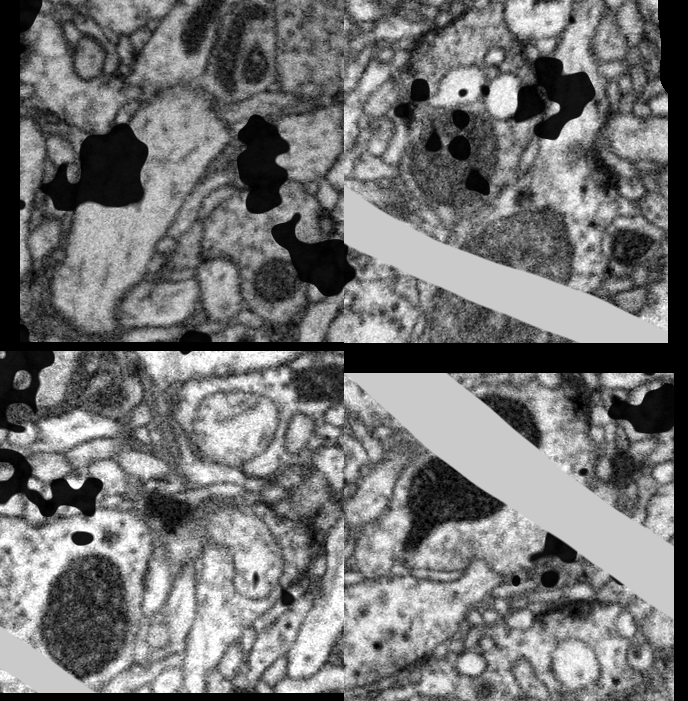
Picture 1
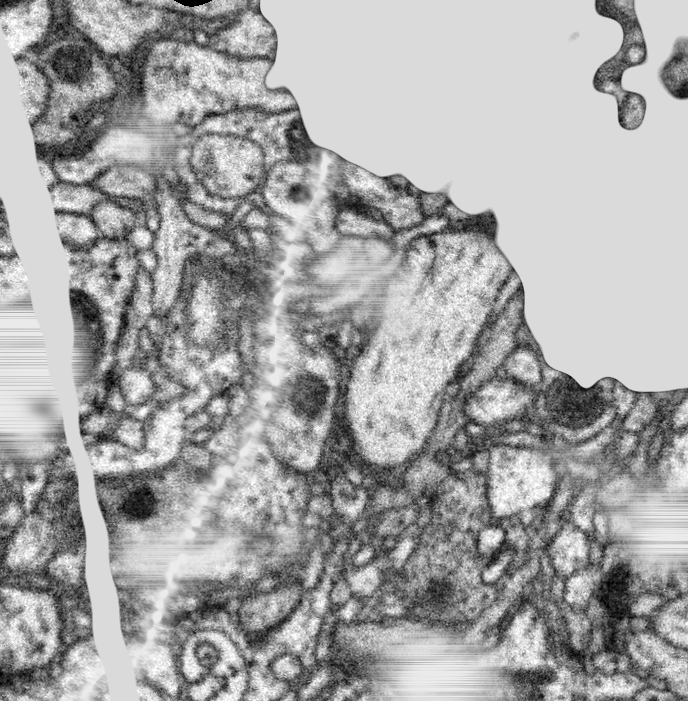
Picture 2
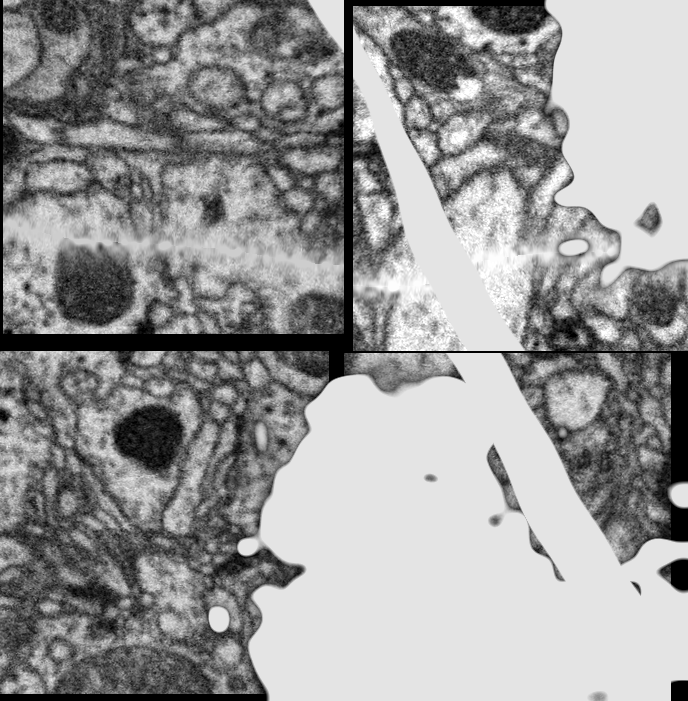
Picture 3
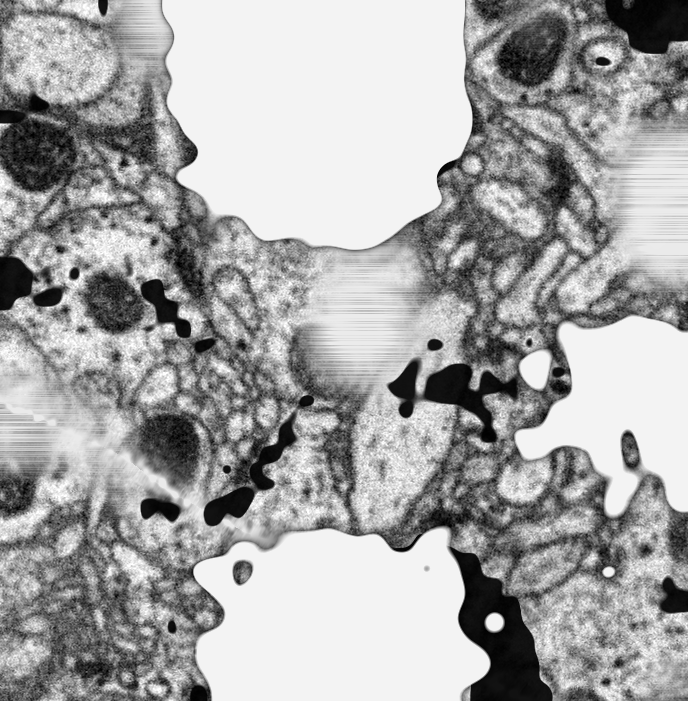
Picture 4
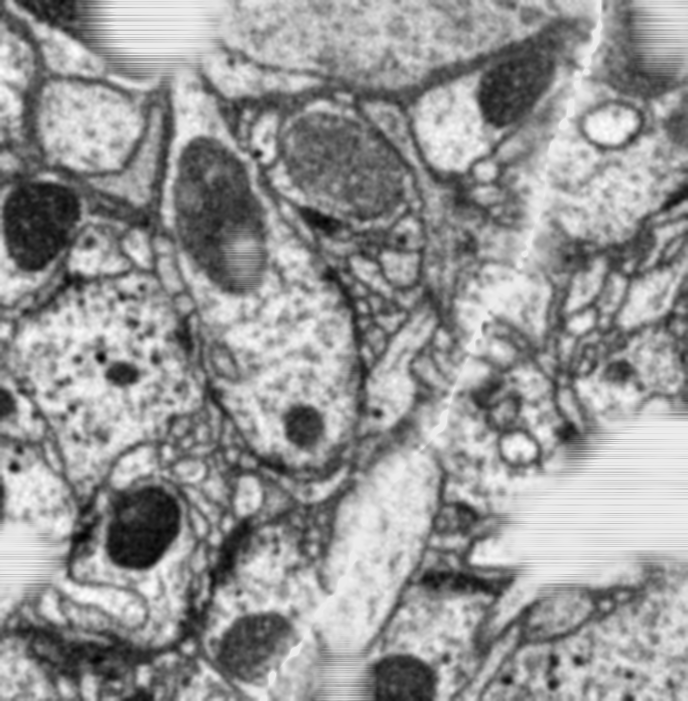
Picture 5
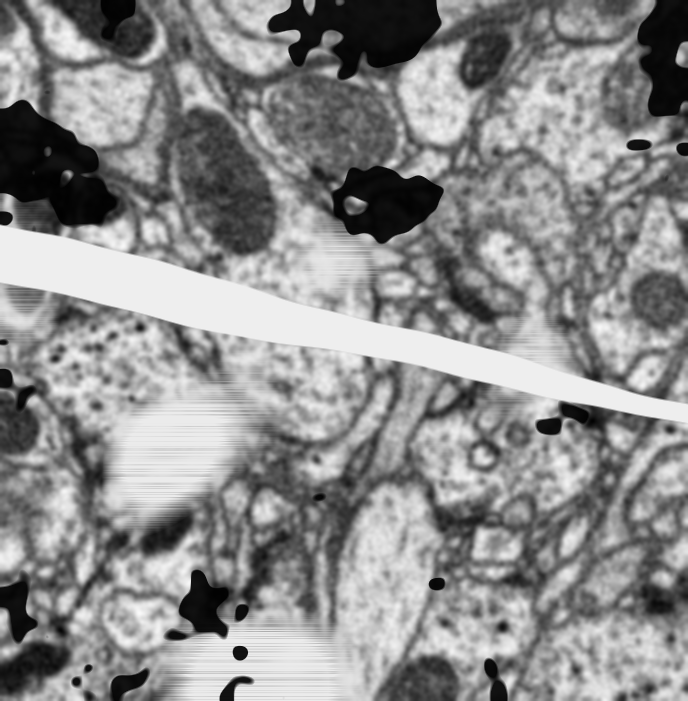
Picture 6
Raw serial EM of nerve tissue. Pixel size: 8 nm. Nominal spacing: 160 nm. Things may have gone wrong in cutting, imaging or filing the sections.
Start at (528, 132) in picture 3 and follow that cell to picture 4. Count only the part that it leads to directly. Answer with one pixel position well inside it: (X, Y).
(582, 239)

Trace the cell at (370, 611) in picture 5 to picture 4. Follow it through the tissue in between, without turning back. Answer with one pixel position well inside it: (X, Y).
(402, 433)

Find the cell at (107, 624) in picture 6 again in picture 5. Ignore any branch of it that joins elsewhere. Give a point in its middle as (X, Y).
(127, 607)

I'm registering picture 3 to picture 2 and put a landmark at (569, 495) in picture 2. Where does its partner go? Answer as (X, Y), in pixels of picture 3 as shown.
(643, 394)

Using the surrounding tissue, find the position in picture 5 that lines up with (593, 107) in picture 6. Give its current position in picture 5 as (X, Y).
(609, 155)

